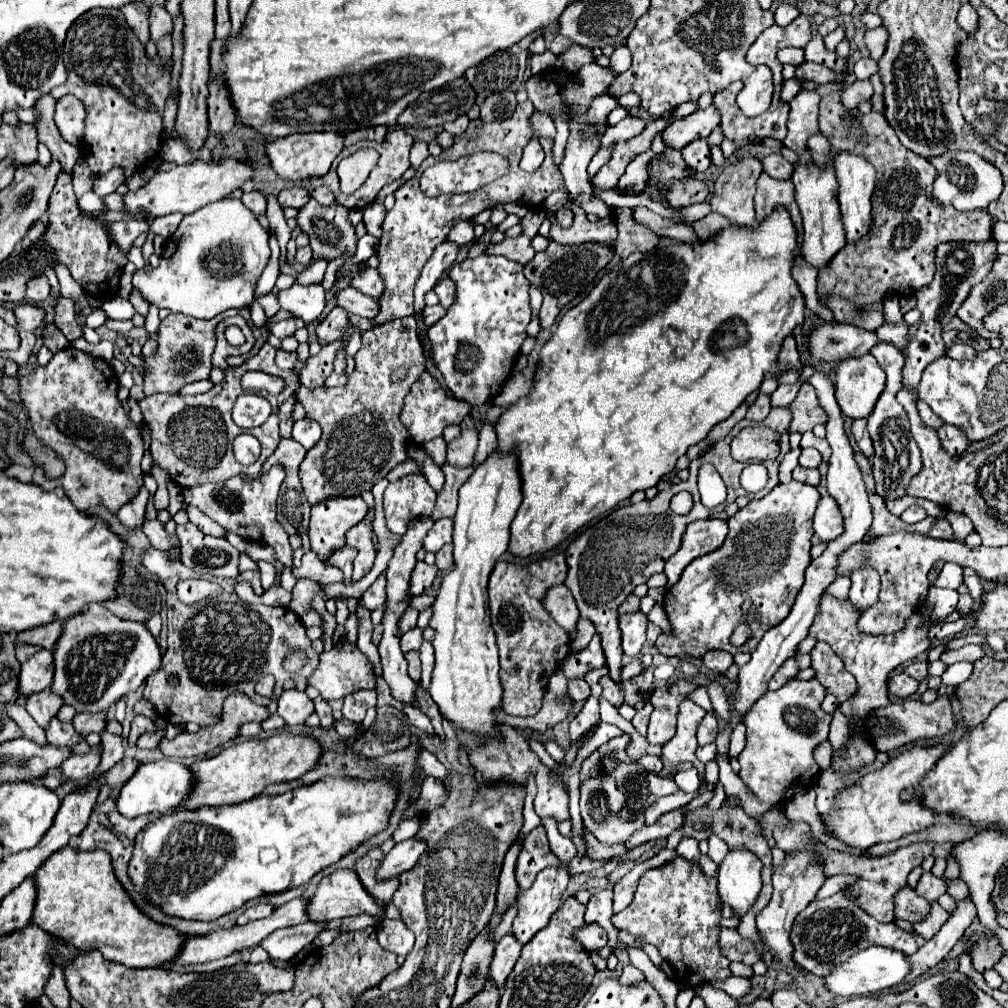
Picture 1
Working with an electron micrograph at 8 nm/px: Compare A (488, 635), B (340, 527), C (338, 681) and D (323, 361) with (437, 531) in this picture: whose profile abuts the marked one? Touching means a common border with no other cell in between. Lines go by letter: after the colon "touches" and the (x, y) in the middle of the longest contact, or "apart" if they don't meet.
A: touches (453, 529)
B: apart
C: apart
D: apart

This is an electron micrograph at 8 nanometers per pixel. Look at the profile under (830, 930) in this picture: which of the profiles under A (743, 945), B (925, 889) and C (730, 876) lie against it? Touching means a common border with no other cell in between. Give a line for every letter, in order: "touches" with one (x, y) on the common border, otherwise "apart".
A: apart
B: apart
C: apart

